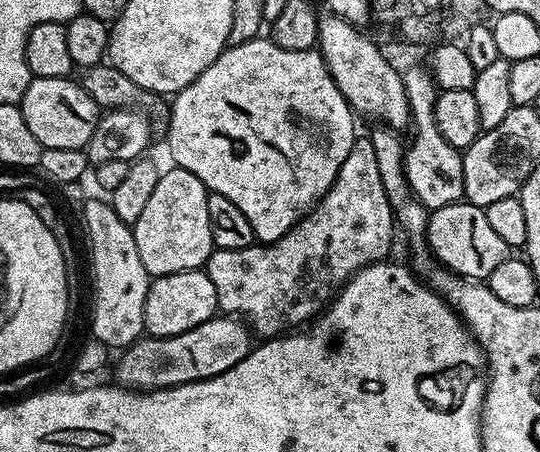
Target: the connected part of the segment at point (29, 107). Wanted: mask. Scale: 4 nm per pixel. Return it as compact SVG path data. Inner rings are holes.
M59 77L30 78L27 89L23 93L19 104L23 113L23 121L27 121L27 129L35 133L35 141L39 141L42 148L51 149L85 149L88 148L91 137L97 128L99 108L97 102L86 93L76 78L60 79Z

